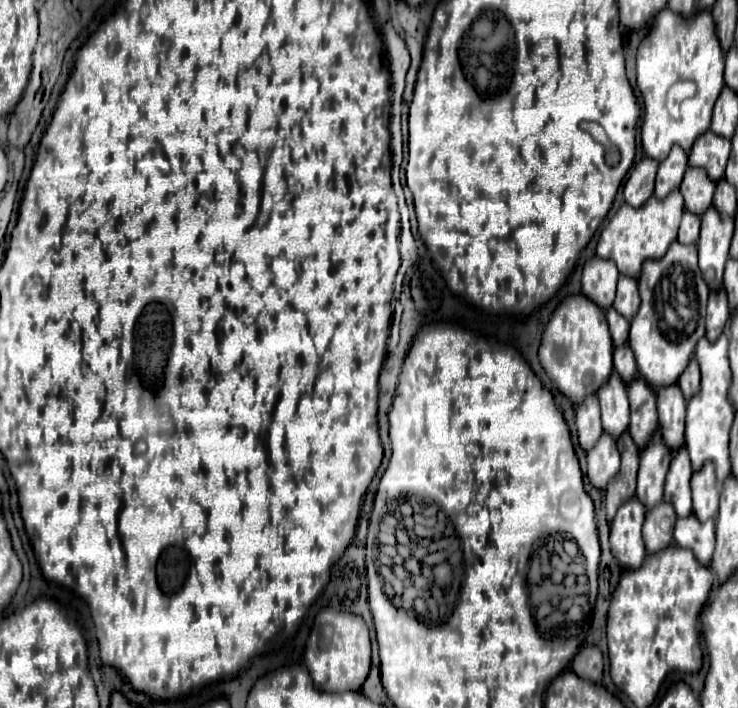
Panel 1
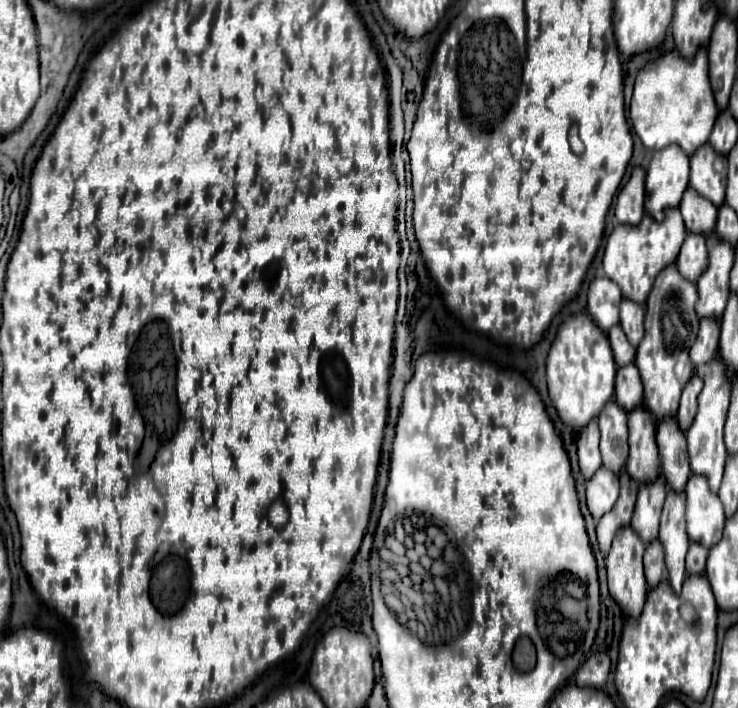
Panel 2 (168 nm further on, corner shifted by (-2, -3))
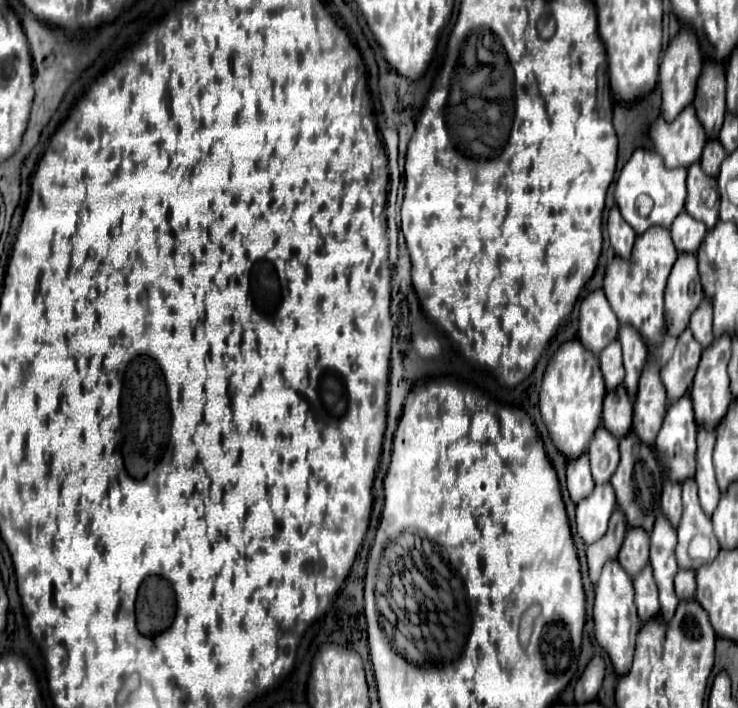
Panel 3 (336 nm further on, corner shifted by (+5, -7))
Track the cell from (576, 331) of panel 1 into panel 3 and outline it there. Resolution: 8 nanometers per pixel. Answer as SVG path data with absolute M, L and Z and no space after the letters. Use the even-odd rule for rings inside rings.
M566 341L546 367L540 389L540 413L552 443L568 461L588 451L588 443L600 427L604 395L606 387L600 375L598 359L590 351L584 351L580 341Z

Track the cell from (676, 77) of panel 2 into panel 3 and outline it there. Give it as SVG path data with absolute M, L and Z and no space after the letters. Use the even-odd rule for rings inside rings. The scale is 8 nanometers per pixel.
M686 107L672 123L664 123L658 113L658 119L650 129L650 139L654 149L660 151L664 165L670 169L688 169L698 163L706 145L704 131L700 131L700 123L696 123L696 111L692 111L692 107Z

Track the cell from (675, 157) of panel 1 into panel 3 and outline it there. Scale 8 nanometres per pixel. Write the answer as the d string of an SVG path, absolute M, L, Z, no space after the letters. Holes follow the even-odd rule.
M636 149L616 179L614 199L616 199L616 205L622 213L622 217L632 225L636 235L642 235L648 227L654 227L654 225L670 229L674 219L684 211L686 169L668 169L668 167L664 167L662 157L654 149ZM640 195L648 195L654 203L650 215L646 215L646 217L638 213L638 197Z

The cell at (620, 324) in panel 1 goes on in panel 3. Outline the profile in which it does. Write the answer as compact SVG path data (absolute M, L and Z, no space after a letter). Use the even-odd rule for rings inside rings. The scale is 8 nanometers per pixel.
M612 341L600 353L600 371L604 375L606 391L614 391L624 381L624 365L622 365L622 347L618 341Z

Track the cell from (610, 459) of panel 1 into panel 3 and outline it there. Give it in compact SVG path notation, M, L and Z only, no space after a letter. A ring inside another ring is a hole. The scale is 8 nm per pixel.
M610 483L596 485L594 493L576 505L576 529L584 545L592 545L606 533L614 507L616 499Z

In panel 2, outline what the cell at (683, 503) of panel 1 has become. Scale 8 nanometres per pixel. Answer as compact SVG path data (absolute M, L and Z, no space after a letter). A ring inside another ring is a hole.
M669 489L663 505L663 515L661 515L659 539L665 547L669 583L675 593L681 591L681 585L685 581L685 555L689 547L689 537L685 529L685 511L687 511L685 491L677 493Z

